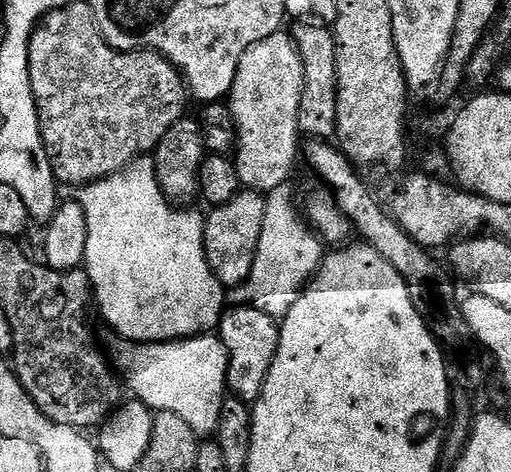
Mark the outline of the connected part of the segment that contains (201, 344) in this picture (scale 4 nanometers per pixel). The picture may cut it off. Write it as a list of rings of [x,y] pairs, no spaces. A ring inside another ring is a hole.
[[[219,335],[186,336],[183,340],[162,340],[158,344],[120,342],[114,364],[127,391],[129,388],[131,395],[153,413],[178,414],[200,438],[215,433],[228,387],[228,351]]]

